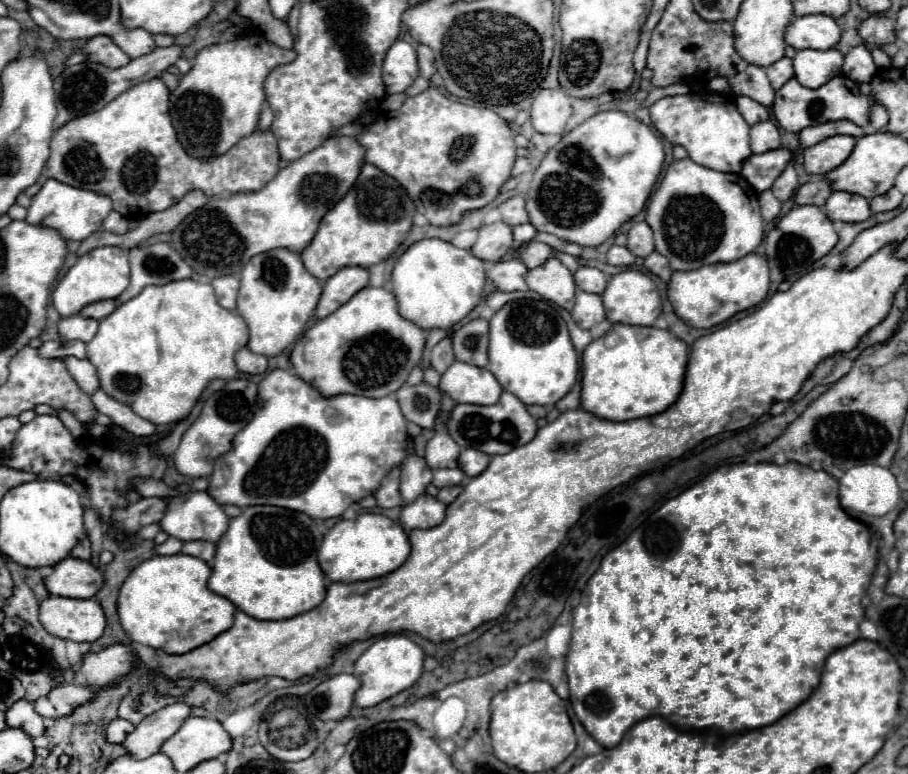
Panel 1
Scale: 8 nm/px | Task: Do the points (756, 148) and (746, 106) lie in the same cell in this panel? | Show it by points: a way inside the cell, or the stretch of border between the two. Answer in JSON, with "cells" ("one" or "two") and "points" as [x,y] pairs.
{"cells":"two","points":[[750,127],[754,126],[755,124],[758,124],[759,122],[764,122],[773,118]]}

